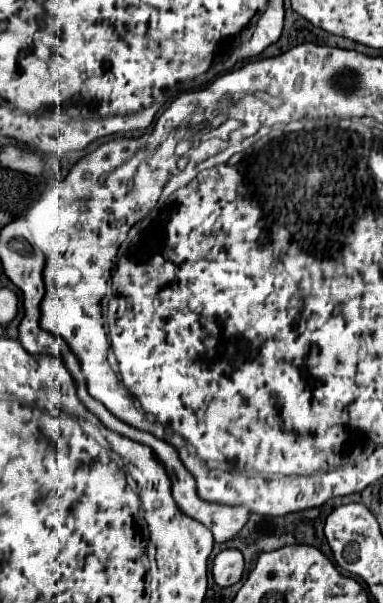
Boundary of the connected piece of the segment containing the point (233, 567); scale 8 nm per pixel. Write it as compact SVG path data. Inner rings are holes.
M224 549L222 553L216 555L214 565L212 565L212 575L214 581L220 587L228 587L240 581L244 571L244 557L238 549Z

